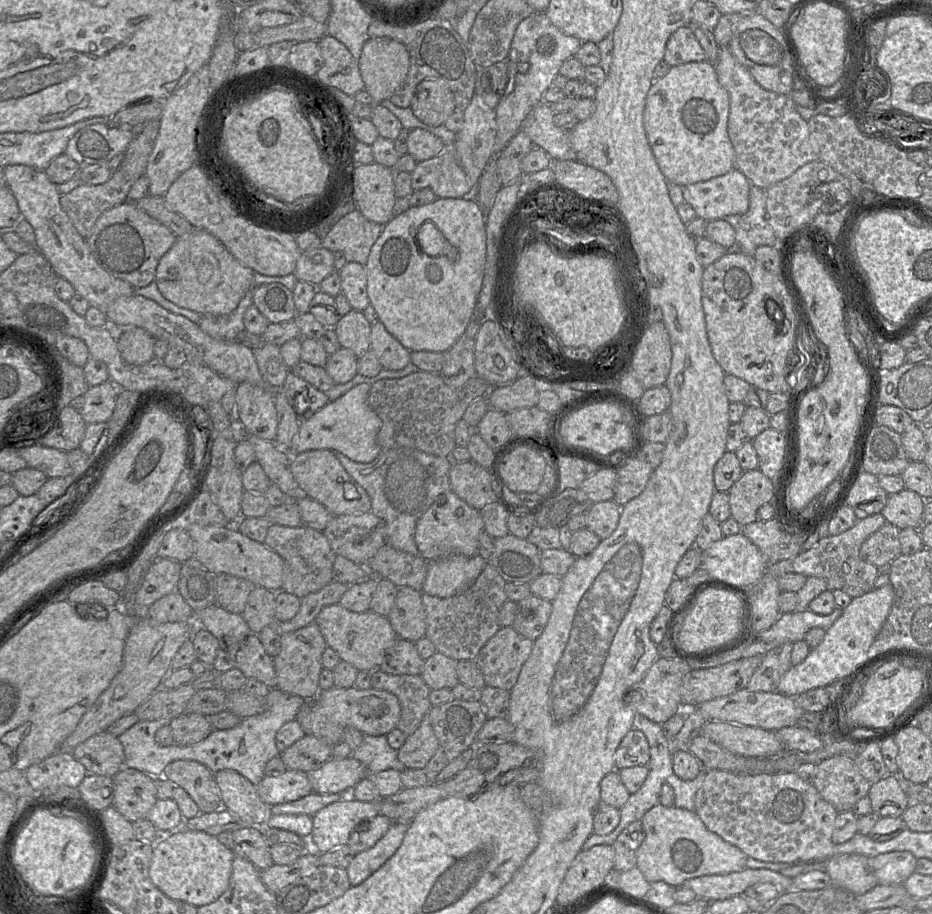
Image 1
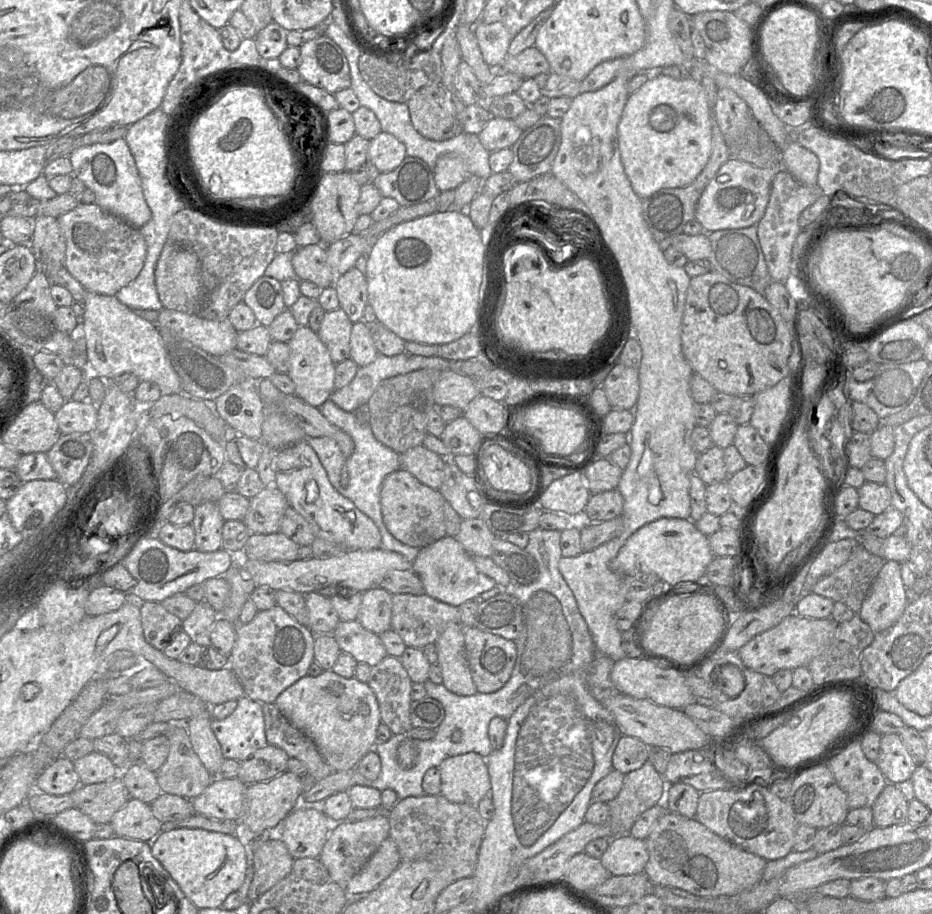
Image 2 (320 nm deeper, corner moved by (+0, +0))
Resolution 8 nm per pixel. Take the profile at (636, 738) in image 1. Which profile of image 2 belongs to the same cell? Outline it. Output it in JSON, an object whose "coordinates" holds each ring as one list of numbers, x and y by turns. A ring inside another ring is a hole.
{"coordinates":[[622,735,612,755,615,770,628,774,648,760,649,746,636,737]]}

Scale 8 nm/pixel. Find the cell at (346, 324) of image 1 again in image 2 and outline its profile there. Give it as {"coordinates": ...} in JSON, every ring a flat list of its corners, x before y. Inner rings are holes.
{"coordinates":[[340,307,325,312,317,335,327,347,335,364,350,358,352,326,348,315]]}

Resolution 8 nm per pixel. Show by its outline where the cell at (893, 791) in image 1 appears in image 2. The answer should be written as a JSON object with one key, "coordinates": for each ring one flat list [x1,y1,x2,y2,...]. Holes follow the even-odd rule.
{"coordinates":[[887,783,872,805,874,826,885,828,906,823,908,805,901,790,895,784]]}

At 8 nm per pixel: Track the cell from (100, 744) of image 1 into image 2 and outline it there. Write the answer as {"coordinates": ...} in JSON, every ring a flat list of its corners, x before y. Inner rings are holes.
{"coordinates":[[93,751,74,761,73,764,80,777,81,785,106,782,120,774,113,762,107,756,97,751]]}

